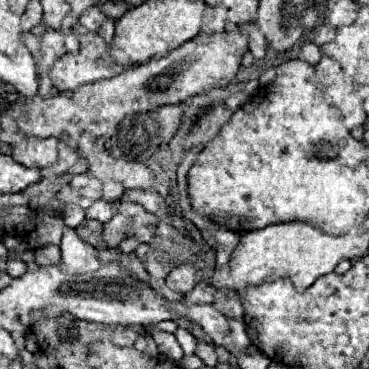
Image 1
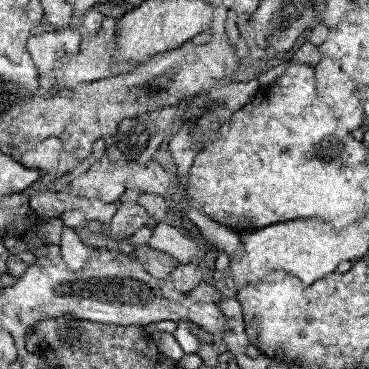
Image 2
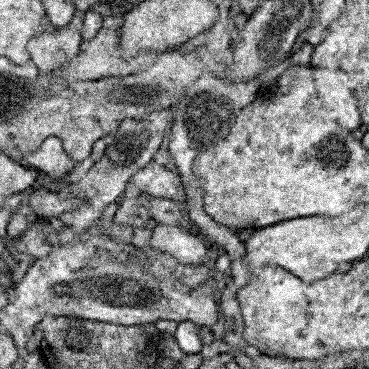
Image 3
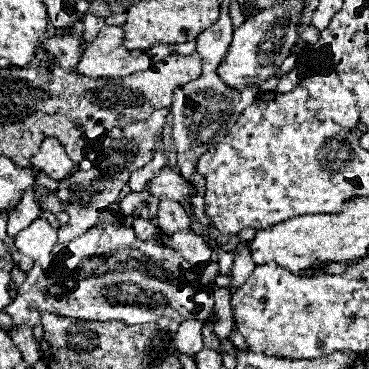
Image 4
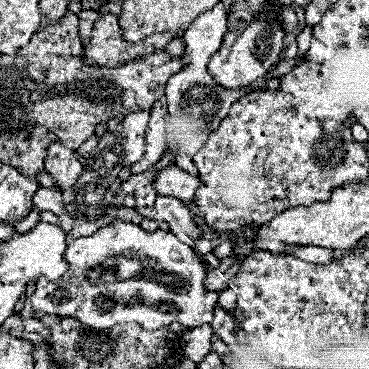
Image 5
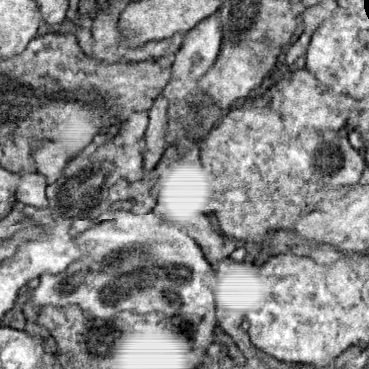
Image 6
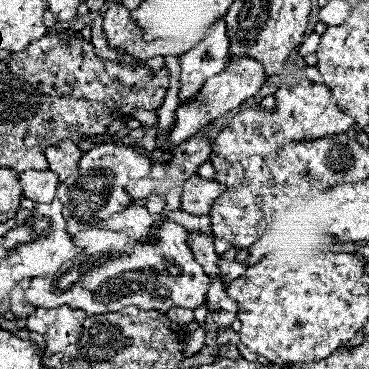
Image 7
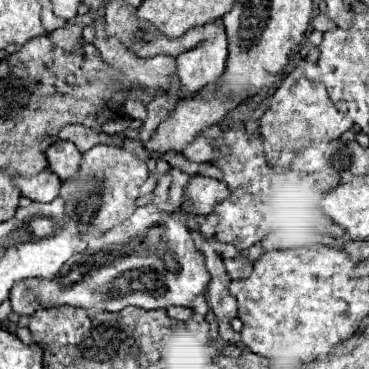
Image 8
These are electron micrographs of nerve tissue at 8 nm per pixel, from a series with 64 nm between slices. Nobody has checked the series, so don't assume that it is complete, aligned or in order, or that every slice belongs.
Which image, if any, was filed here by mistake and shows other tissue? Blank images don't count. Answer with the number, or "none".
none

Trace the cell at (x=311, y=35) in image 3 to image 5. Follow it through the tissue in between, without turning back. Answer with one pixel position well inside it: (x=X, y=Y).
(x=290, y=20)

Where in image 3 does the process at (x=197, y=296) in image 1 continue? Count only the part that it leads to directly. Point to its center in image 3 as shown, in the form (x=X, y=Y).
(x=211, y=288)

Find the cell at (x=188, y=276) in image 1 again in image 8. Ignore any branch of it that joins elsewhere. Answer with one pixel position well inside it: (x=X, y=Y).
(x=238, y=268)

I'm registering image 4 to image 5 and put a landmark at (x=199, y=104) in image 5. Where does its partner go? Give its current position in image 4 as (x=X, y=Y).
(x=206, y=110)

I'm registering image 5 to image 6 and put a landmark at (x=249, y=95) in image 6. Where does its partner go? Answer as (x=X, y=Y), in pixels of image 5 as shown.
(x=252, y=88)

